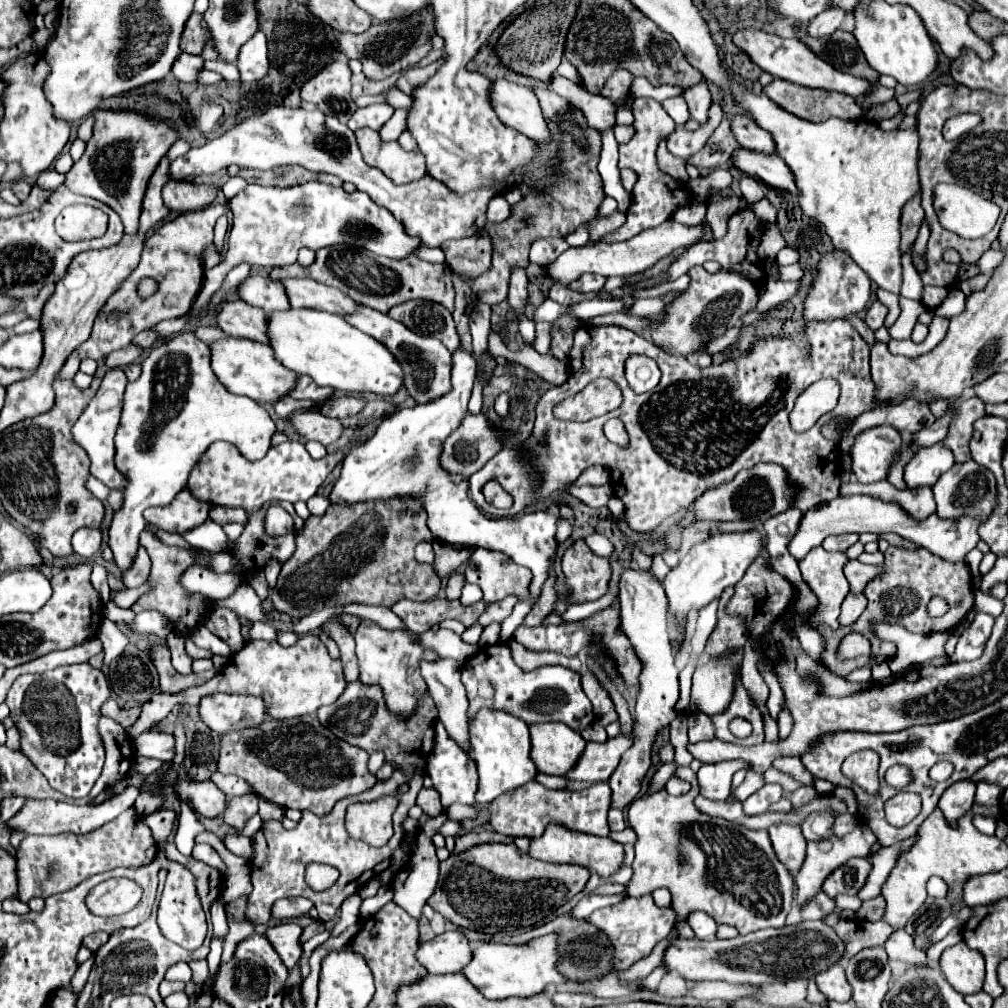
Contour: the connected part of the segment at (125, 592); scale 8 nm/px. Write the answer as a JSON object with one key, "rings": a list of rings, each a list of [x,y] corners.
{"rings":[[[142,585],[138,589],[118,589],[118,591],[112,593],[110,601],[116,603],[118,607],[122,607],[122,609],[128,609],[142,593],[146,593],[146,585]]]}

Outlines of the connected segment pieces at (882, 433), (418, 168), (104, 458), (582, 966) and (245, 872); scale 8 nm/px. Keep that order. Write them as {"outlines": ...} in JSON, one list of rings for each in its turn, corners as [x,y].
{"outlines":[[[[890,425],[866,429],[854,437],[850,447],[852,473],[860,483],[876,483],[886,479],[894,455],[902,447],[900,433]]],[[[358,129],[356,141],[364,161],[386,173],[394,185],[418,181],[426,175],[426,159],[420,151],[404,151],[398,141],[382,141],[372,129]]],[[[110,369],[104,379],[102,385],[96,393],[96,397],[90,401],[90,405],[86,407],[86,411],[80,415],[80,419],[76,421],[76,425],[72,427],[74,433],[74,441],[88,453],[90,457],[90,473],[100,479],[106,487],[110,489],[124,489],[126,479],[116,471],[114,467],[114,435],[116,435],[116,427],[118,427],[118,419],[120,419],[120,409],[122,409],[122,393],[126,387],[128,379],[124,375],[122,369]]],[[[564,913],[560,917],[556,917],[554,921],[532,929],[524,935],[518,934],[502,934],[500,941],[502,943],[530,943],[536,937],[548,935],[548,933],[558,933],[558,971],[572,983],[588,983],[588,981],[596,981],[602,979],[606,975],[610,975],[614,969],[610,969],[610,945],[606,945],[606,937],[602,937],[602,933],[598,933],[598,929],[594,929],[594,925],[590,925],[588,919],[578,919],[572,913]]],[[[204,833],[202,837],[196,837],[196,843],[208,843],[212,845],[218,855],[222,857],[224,865],[226,865],[226,879],[221,893],[223,903],[232,903],[238,897],[246,897],[252,892],[251,884],[251,864],[242,857],[230,853],[224,843],[220,841],[218,835],[214,833]]]]}

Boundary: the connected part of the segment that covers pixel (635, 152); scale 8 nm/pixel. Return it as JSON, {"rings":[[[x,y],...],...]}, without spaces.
{"rings":[[[634,99],[632,103],[632,113],[634,113],[634,129],[636,129],[636,135],[620,145],[620,161],[618,161],[618,167],[628,167],[632,169],[636,175],[638,175],[638,181],[634,185],[634,201],[626,213],[626,223],[616,229],[614,233],[606,235],[602,241],[606,243],[612,243],[612,241],[624,241],[624,239],[630,239],[634,235],[638,235],[640,231],[648,229],[648,227],[656,227],[660,225],[662,221],[670,219],[680,207],[688,205],[690,203],[690,195],[688,195],[688,189],[684,187],[684,183],[680,181],[674,181],[672,177],[666,177],[666,173],[662,173],[658,169],[658,163],[656,163],[656,147],[658,147],[658,141],[662,141],[662,137],[668,137],[672,131],[674,131],[674,121],[668,117],[668,113],[662,109],[660,103],[656,103],[654,99]]]}

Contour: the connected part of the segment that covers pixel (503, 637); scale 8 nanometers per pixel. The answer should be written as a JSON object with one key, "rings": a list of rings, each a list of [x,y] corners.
{"rings":[[[522,601],[522,603],[516,603],[516,607],[514,607],[514,611],[512,611],[512,615],[502,623],[502,631],[500,631],[500,643],[508,643],[510,641],[510,637],[512,637],[512,633],[514,633],[514,629],[524,621],[524,617],[526,617],[526,613],[532,609],[532,605],[528,605],[526,601]]]}

